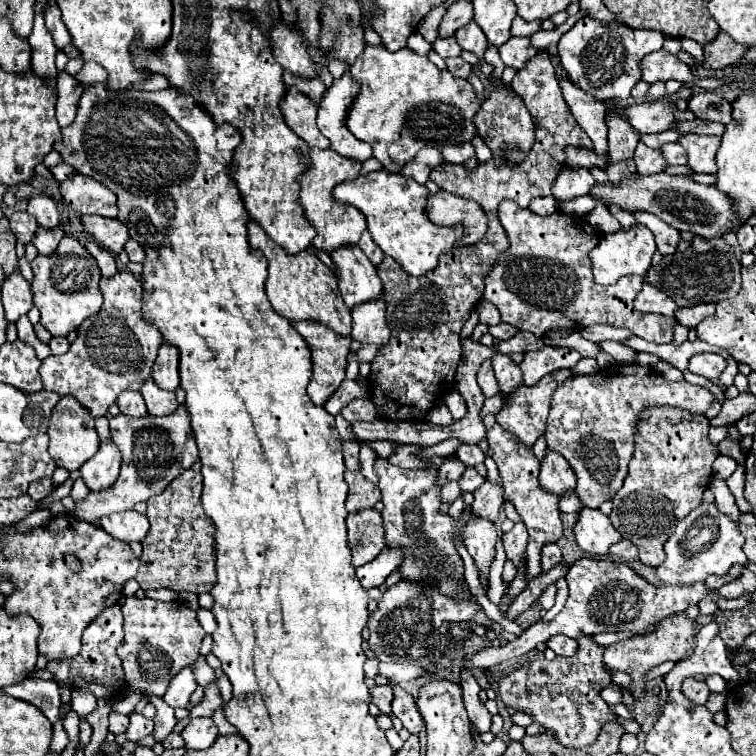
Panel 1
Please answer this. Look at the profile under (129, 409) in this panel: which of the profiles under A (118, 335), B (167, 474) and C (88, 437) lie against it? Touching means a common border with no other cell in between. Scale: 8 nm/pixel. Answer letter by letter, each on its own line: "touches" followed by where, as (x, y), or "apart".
A: touches (125, 390)
B: touches (133, 417)
C: apart

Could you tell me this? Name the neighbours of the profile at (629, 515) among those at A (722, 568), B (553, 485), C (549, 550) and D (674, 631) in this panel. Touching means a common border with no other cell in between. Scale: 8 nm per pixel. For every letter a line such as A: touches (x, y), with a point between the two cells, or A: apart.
A: touches (673, 532)
B: apart
C: apart
D: apart

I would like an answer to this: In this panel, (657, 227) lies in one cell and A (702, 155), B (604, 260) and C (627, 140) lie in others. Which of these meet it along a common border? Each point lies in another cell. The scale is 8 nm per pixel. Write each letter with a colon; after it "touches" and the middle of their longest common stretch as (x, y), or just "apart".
A: apart
B: touches (651, 232)
C: apart

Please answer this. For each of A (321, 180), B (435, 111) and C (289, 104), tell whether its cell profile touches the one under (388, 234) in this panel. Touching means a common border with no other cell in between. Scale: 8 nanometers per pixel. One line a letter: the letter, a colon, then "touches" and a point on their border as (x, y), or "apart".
A: touches (347, 203)
B: touches (391, 171)
C: apart

